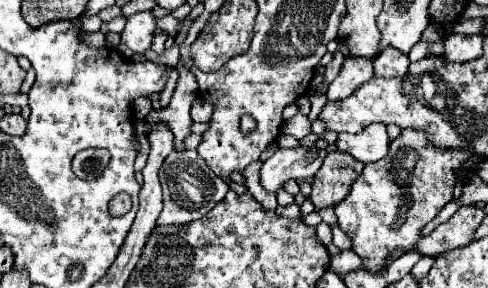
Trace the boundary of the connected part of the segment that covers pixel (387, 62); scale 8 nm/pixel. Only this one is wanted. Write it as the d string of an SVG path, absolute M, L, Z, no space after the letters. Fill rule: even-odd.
M386 47L374 59L374 75L386 77L386 79L400 77L400 75L408 73L408 65L410 65L410 59L406 53L398 51L396 47Z

